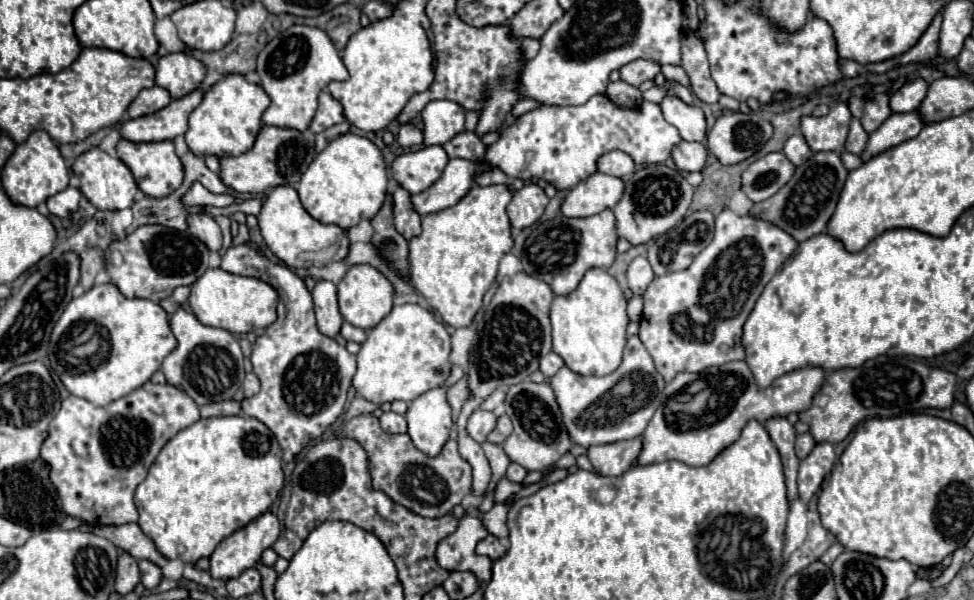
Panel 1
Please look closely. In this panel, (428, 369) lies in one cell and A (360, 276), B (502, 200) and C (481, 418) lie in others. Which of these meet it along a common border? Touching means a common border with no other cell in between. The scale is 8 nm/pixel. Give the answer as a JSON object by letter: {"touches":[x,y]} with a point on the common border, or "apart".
{"A":{"touches":[381,320]},"B":{"touches":[438,316]},"C":"apart"}

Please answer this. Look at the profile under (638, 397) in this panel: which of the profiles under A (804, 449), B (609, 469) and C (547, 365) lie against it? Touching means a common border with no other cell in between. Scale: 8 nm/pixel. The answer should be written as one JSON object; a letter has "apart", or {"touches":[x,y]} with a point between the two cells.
{"A":"apart","B":{"touches":[613,442]},"C":{"touches":[557,372]}}

